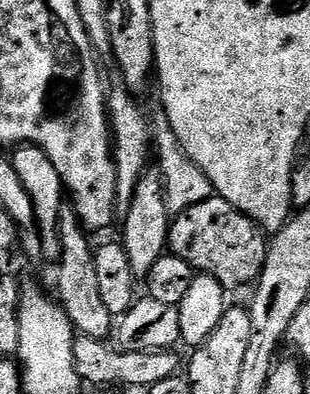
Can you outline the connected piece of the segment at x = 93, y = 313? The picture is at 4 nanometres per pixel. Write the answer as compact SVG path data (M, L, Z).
M63 206L58 222L58 232L60 233L62 256L56 260L56 267L58 267L57 302L65 311L71 324L81 334L103 341L109 340L116 327L116 316L108 313L108 308L102 300L98 274L96 274L96 257L94 256L96 247L95 244L90 244L91 236L78 220L78 214L74 212L73 206Z

